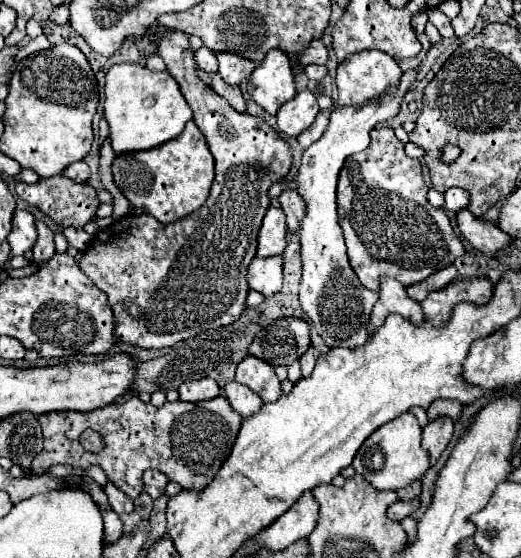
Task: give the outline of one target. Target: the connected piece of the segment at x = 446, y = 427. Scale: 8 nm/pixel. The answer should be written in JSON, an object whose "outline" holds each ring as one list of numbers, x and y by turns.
{"outline":[[447,417,435,419,423,429,423,449,429,453,431,465,435,465,435,461,441,457,451,437,453,437,453,421]]}

